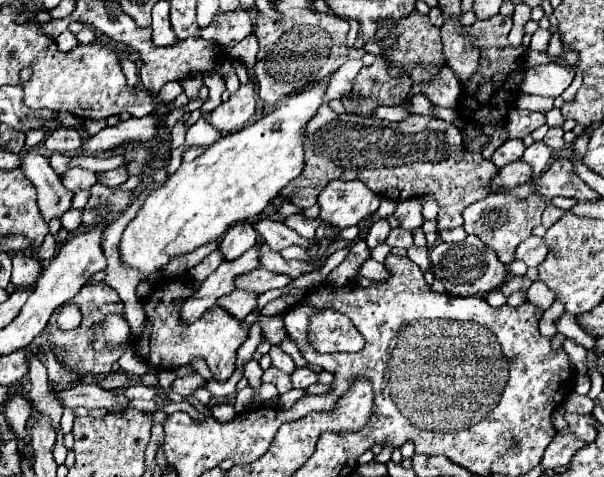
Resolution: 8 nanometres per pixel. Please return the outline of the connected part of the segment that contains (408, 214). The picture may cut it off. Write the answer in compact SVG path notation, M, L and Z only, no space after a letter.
M406 199L402 203L398 203L394 217L400 221L402 229L416 229L422 227L424 219L422 219L422 207L420 207L420 199Z

